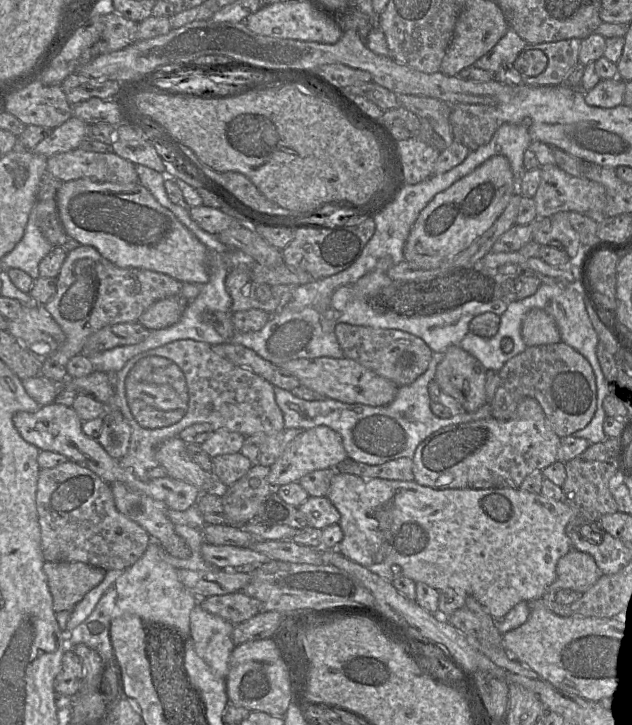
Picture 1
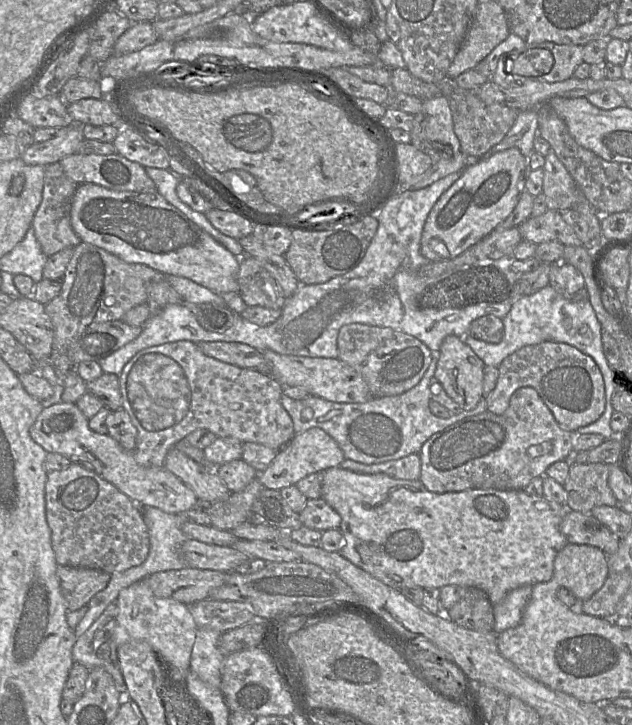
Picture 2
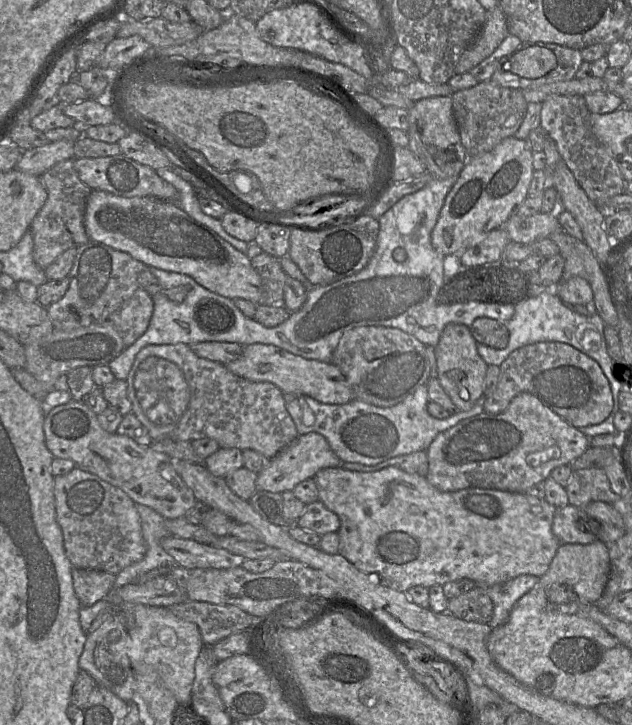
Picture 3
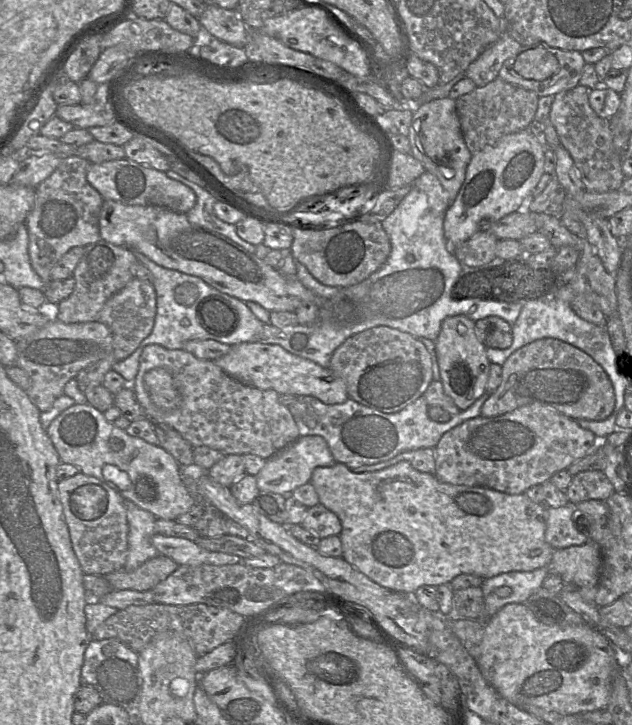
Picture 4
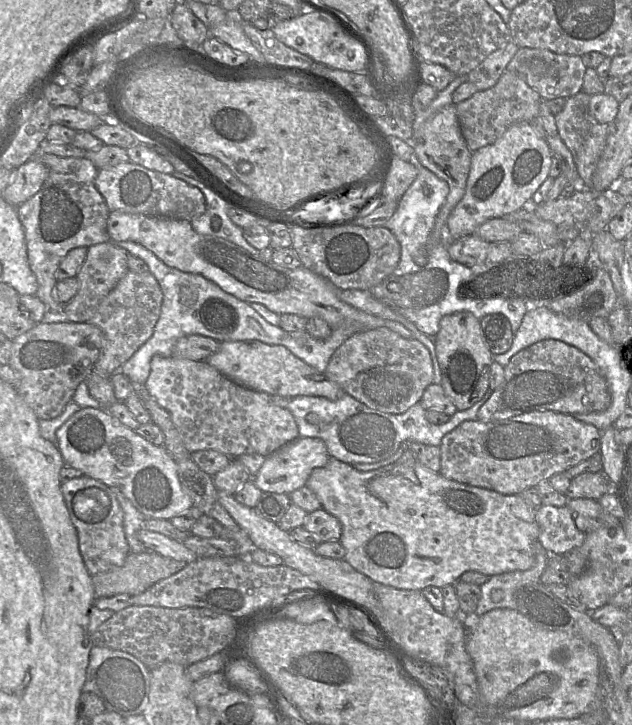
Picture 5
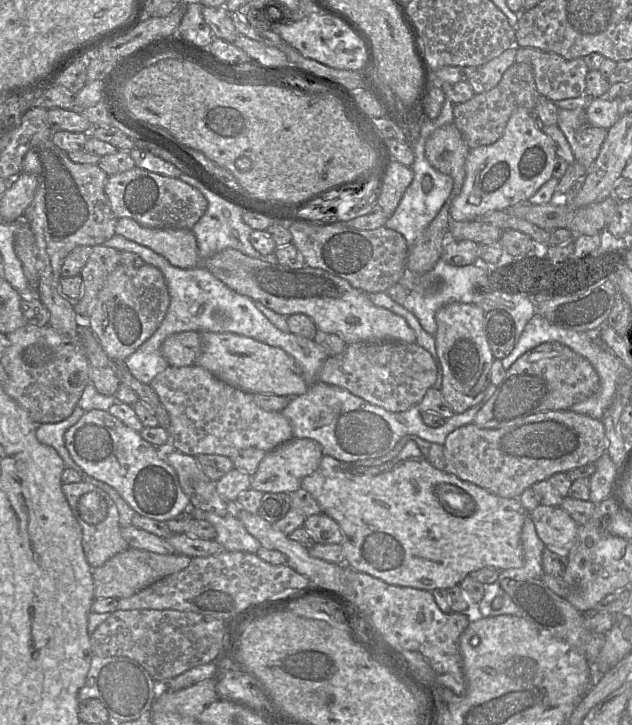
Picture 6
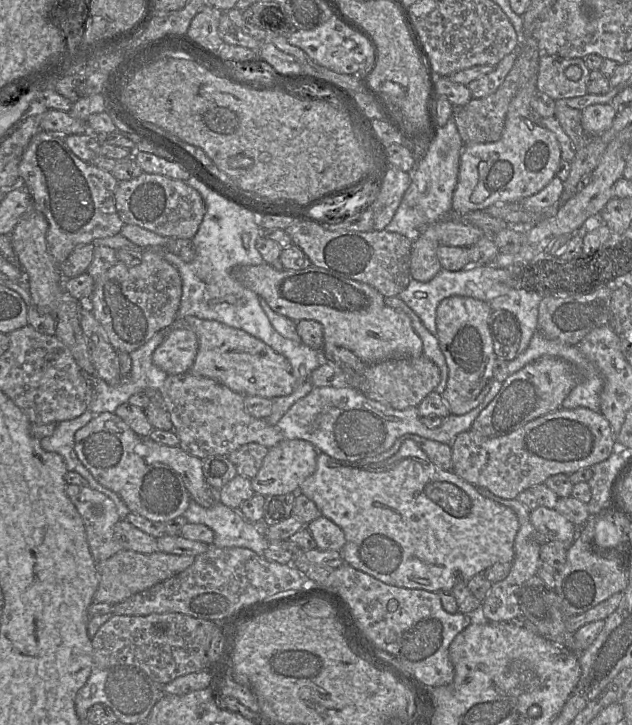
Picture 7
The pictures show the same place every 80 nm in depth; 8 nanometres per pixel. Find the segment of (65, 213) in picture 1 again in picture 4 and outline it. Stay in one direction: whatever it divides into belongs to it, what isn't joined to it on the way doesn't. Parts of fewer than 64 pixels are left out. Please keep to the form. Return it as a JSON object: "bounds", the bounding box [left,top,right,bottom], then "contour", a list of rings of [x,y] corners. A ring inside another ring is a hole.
{"bounds":[99,200,327,312],"contour":[[[104,200],[99,232],[106,242],[136,250],[159,266],[199,277],[220,292],[256,302],[268,311],[295,312],[303,303],[312,302],[320,307],[322,300],[327,300],[306,288],[296,276],[282,275],[224,235],[190,223],[185,214],[154,205],[125,205]]]}

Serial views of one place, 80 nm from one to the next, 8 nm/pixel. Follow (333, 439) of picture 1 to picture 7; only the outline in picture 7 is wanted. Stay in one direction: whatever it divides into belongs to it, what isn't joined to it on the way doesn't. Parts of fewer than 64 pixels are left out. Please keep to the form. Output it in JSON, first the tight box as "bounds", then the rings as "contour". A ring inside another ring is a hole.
{"bounds":[251,439,318,496],"contour":[[[293,439],[277,443],[268,448],[261,468],[257,475],[251,479],[251,486],[255,493],[266,496],[299,493],[300,485],[316,470],[318,450],[310,442],[303,439]]]}

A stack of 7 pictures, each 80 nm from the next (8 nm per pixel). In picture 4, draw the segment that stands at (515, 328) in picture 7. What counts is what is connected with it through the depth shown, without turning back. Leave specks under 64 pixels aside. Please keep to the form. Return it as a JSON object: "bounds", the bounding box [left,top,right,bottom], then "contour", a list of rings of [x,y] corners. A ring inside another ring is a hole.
{"bounds":[475,316,512,349],"contour":[[[488,316],[475,321],[475,334],[486,348],[506,349],[512,344],[511,327],[498,316]]]}

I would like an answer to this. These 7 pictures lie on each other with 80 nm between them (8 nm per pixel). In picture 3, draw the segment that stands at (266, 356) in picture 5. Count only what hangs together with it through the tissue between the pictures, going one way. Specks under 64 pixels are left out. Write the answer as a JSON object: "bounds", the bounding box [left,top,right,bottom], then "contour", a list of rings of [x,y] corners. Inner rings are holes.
{"bounds":[225,344,355,404],"contour":[[[251,344],[244,347],[243,354],[237,360],[225,365],[233,374],[253,382],[270,382],[282,390],[283,393],[297,393],[312,397],[325,404],[346,404],[355,399],[354,392],[341,370],[332,362],[325,363],[318,360],[305,359],[284,349],[270,344]]]}

